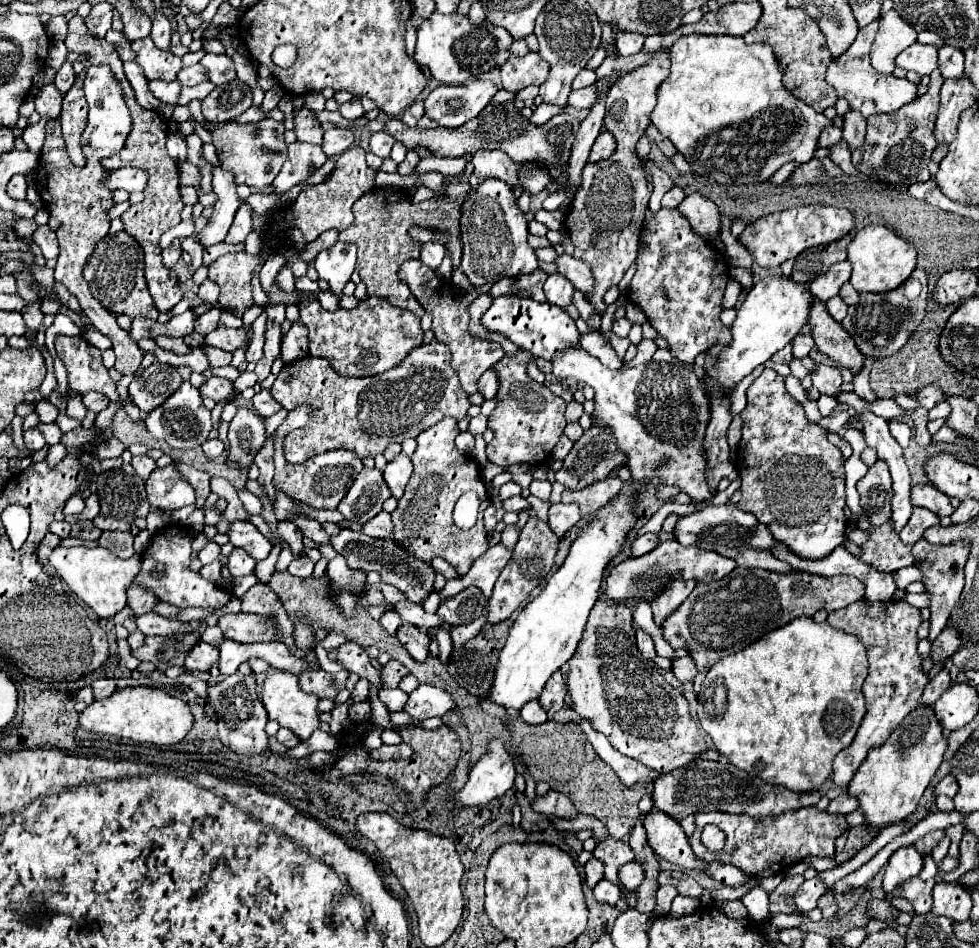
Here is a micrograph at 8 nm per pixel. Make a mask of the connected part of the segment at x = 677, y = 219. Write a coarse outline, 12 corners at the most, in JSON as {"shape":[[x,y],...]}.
{"shape":[[649,215],[627,295],[683,363],[729,345],[725,255]]}

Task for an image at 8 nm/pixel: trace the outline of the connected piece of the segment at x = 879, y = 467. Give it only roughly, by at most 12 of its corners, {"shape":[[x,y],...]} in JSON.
{"shape":[[883,459],[857,481],[873,527],[891,519],[891,475]]}

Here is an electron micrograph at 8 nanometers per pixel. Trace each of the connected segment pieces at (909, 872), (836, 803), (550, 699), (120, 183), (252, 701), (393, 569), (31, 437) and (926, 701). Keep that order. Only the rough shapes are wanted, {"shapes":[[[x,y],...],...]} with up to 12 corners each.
{"shapes":[[[913,845],[897,849],[885,865],[883,891],[917,877],[923,857]],[[847,793],[833,799],[829,813],[847,815],[857,809],[855,799]],[[561,671],[547,681],[539,703],[551,715],[563,707],[565,681]],[[133,167],[111,171],[103,185],[111,191],[143,191],[147,173]],[[255,673],[209,687],[219,737],[235,753],[267,751]],[[341,529],[329,545],[413,603],[433,591],[429,563],[391,539]],[[37,429],[25,431],[27,449],[43,449],[45,439]],[[947,669],[927,683],[921,705],[933,705],[949,685]]]}

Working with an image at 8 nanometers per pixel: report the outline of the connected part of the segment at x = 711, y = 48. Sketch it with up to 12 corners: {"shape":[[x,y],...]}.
{"shape":[[687,35],[651,123],[717,183],[813,159],[831,121],[767,43]]}

